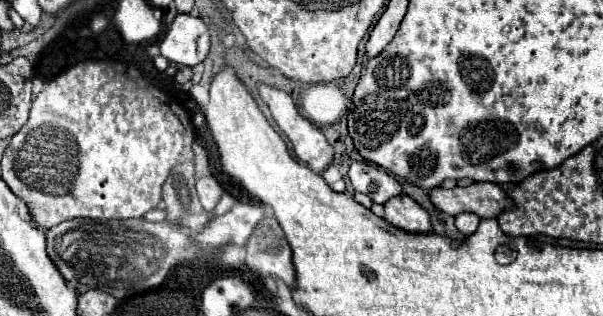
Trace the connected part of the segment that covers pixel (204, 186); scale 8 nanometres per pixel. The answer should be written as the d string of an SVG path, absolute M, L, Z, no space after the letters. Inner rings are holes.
M210 175L210 177L202 177L196 181L196 191L198 191L198 197L200 197L200 203L202 203L202 209L212 213L212 209L216 207L216 203L220 201L222 197L222 187L218 185L218 181Z

